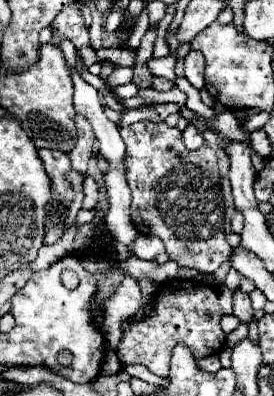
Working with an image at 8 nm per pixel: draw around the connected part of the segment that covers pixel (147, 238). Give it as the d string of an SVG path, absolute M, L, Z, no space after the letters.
M138 235L132 241L132 253L138 259L148 259L148 261L156 261L156 263L168 261L168 253L164 249L164 243L160 243L160 239L156 239L152 235Z

